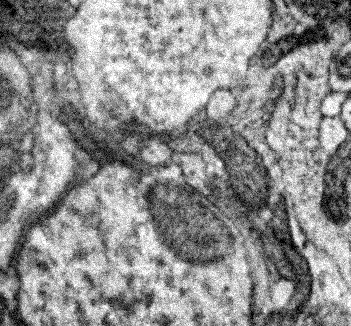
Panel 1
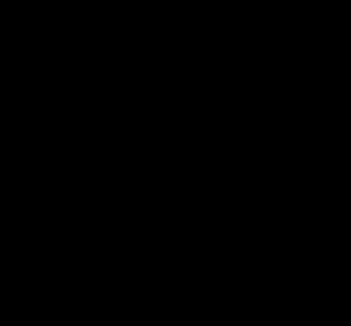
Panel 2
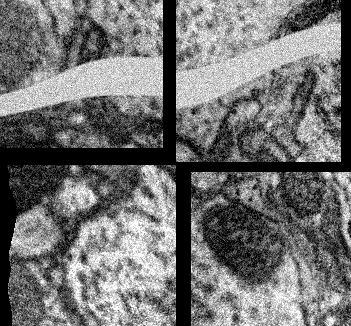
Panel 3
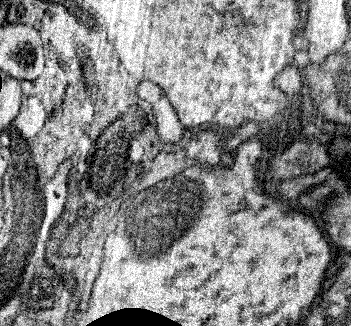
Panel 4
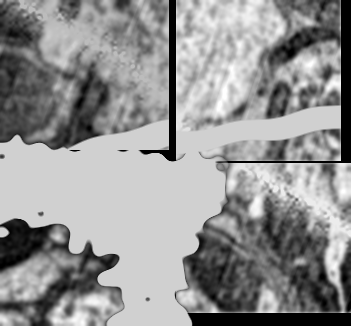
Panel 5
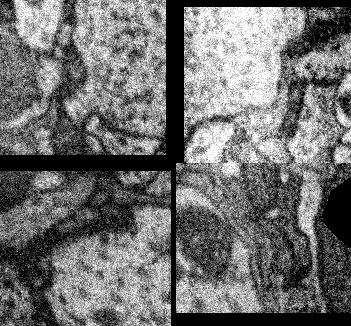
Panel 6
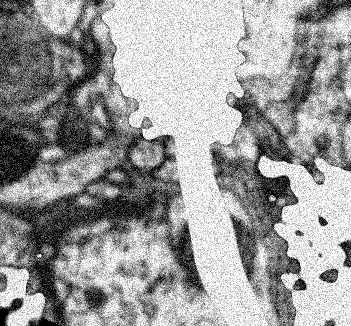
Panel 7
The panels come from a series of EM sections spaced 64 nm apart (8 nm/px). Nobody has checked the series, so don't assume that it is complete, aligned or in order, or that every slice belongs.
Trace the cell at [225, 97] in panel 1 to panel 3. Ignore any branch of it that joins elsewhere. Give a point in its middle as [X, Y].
[243, 112]

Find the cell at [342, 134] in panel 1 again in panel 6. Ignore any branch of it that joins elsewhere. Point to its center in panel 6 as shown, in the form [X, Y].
[344, 159]

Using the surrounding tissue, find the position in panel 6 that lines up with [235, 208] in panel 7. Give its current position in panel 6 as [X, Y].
[204, 207]

